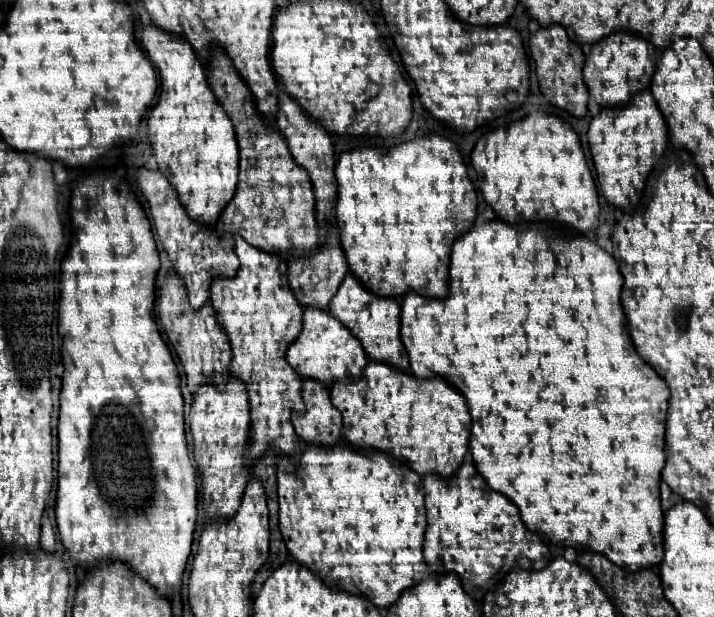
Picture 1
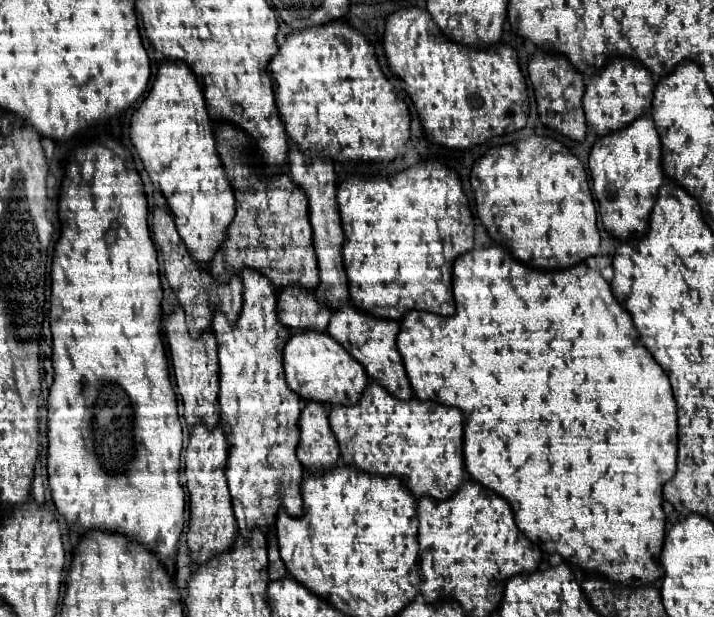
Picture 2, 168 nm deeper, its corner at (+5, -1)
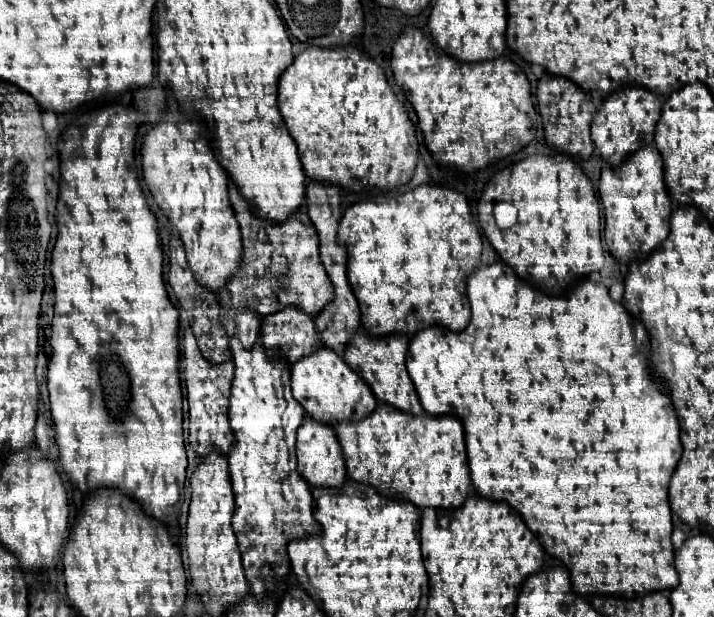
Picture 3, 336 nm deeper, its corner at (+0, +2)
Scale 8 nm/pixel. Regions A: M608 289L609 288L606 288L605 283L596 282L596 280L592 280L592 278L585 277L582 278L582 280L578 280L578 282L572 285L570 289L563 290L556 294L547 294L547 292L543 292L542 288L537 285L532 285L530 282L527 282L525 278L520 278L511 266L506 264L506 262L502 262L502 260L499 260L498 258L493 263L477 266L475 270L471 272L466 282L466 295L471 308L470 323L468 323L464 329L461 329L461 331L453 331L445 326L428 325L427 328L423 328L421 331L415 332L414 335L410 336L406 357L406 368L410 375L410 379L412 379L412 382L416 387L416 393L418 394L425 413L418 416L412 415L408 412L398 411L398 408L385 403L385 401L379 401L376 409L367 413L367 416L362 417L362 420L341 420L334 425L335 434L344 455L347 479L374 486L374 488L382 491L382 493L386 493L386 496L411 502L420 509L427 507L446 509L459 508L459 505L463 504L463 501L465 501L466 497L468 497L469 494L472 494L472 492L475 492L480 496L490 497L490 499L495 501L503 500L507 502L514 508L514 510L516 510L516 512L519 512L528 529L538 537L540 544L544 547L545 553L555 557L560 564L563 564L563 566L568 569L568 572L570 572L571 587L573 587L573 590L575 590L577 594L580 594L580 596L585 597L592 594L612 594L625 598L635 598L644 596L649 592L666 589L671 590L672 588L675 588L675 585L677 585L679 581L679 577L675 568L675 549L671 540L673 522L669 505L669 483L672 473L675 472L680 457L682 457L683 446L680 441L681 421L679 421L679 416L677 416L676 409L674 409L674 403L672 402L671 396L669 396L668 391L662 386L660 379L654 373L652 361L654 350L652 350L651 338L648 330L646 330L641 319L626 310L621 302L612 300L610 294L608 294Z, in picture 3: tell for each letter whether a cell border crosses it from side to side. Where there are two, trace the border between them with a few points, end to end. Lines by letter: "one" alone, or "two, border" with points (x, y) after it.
A: two, border (425, 413), (451, 414), (463, 426), (464, 446), (473, 491)

